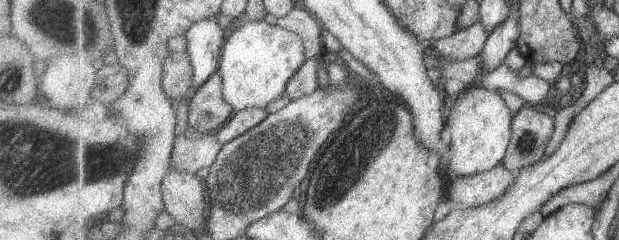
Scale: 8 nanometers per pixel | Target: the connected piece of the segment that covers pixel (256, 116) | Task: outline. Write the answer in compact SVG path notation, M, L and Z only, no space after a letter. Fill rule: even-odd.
M251 108L235 112L233 117L221 129L217 130L214 135L221 141L221 145L227 145L236 137L257 127L269 114L271 114L271 111L264 108Z

